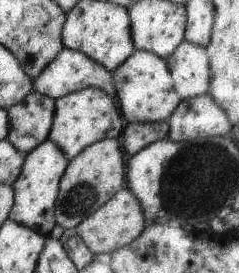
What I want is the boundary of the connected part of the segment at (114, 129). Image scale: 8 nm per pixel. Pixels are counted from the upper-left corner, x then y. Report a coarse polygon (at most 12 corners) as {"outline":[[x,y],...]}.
{"outline":[[104,89],[54,100],[47,139],[68,160],[118,138],[122,117]]}

